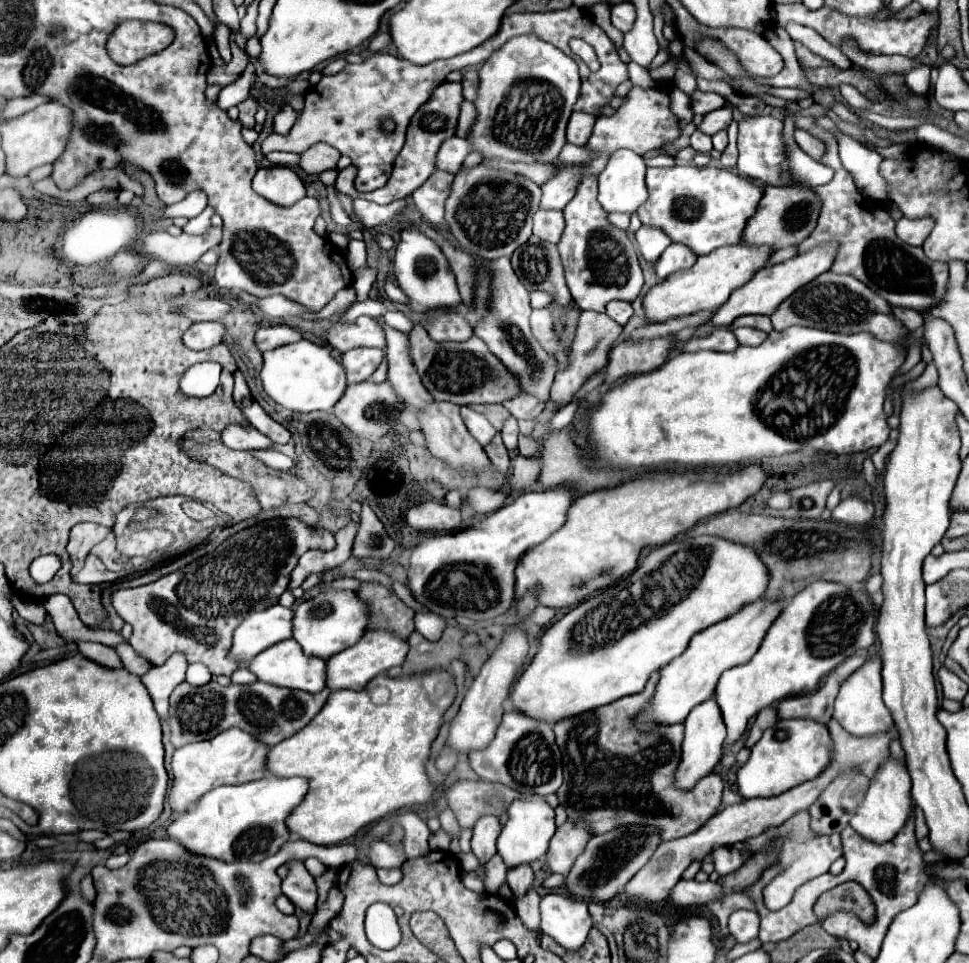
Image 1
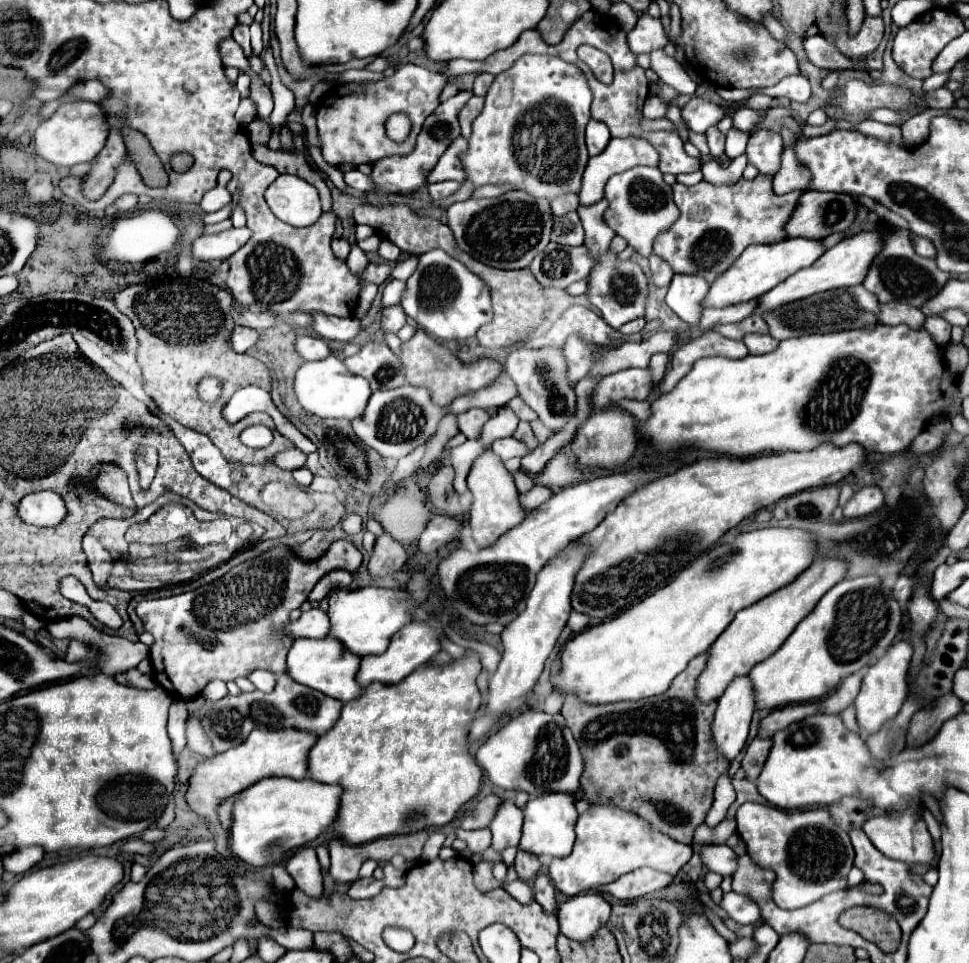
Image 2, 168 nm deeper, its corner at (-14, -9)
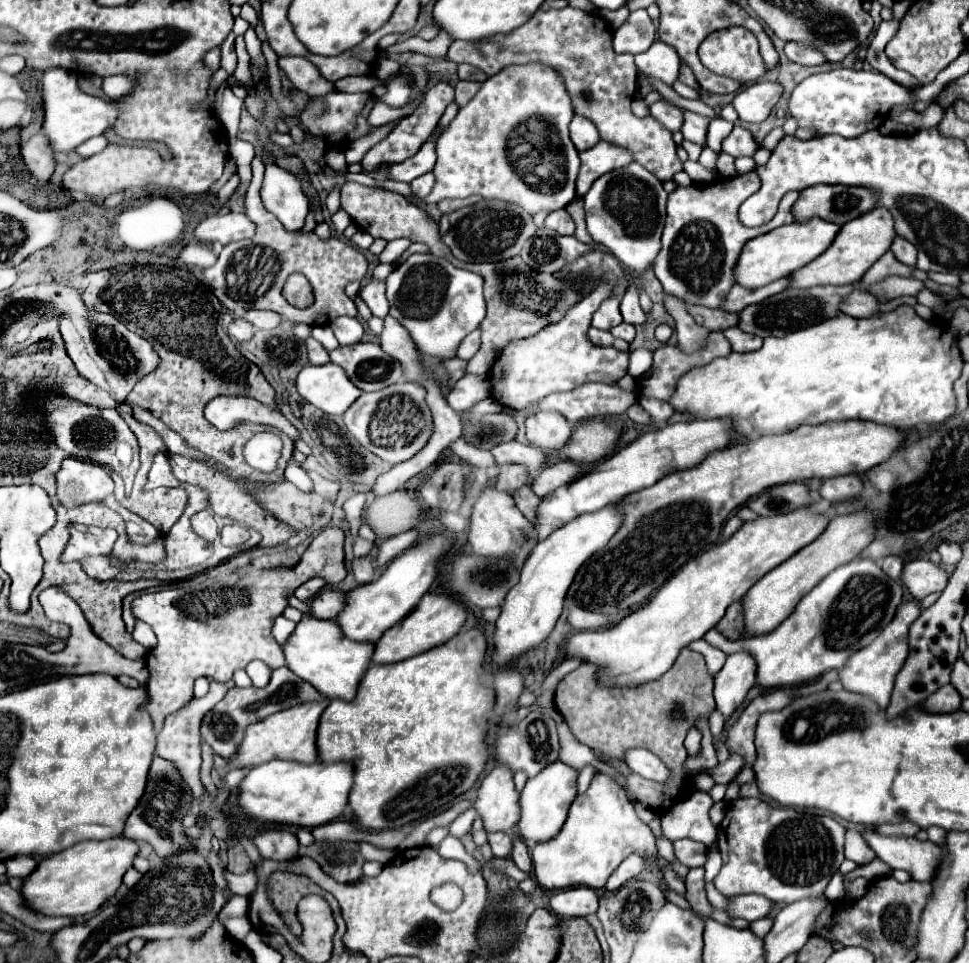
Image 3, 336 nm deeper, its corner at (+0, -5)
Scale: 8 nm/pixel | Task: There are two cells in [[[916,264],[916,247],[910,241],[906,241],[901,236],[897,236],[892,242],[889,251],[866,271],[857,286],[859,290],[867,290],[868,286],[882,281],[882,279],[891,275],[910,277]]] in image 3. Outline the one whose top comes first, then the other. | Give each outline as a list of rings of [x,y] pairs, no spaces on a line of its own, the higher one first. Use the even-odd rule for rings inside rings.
[[[897,236],[889,249],[899,263],[915,268],[917,264],[917,250],[913,243]]]
[[[887,251],[882,258],[878,259],[878,261],[876,261],[868,271],[866,271],[857,286],[859,290],[867,290],[868,286],[882,281],[885,277],[891,275],[910,277],[912,271],[913,267],[908,267],[907,265],[899,263],[894,257],[894,254]]]

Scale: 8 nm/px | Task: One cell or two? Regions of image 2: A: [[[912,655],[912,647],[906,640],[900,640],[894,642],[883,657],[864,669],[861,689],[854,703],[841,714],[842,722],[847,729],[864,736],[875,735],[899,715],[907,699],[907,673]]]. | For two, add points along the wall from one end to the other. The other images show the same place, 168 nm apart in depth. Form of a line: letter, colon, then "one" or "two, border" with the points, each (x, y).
A: two, border (854, 704), (855, 719), (862, 733)

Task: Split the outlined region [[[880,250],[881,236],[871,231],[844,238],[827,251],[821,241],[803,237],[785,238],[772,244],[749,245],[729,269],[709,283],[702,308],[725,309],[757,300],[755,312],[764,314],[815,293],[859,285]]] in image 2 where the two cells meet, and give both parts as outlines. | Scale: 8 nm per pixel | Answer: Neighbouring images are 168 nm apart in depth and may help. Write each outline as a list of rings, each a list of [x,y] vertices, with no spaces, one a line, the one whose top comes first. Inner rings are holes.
[[[867,231],[844,238],[831,249],[827,249],[812,265],[796,271],[796,273],[781,281],[779,285],[758,297],[755,312],[768,313],[793,301],[811,297],[815,293],[862,284],[865,275],[868,273],[869,264],[872,263],[873,258],[877,256],[877,252],[880,250],[881,236],[877,233]]]
[[[803,237],[785,238],[772,244],[749,245],[729,269],[724,270],[719,278],[709,283],[708,291],[702,301],[702,308],[725,309],[731,305],[757,300],[796,271],[812,265],[823,253],[825,253],[825,247],[822,246],[821,241]]]

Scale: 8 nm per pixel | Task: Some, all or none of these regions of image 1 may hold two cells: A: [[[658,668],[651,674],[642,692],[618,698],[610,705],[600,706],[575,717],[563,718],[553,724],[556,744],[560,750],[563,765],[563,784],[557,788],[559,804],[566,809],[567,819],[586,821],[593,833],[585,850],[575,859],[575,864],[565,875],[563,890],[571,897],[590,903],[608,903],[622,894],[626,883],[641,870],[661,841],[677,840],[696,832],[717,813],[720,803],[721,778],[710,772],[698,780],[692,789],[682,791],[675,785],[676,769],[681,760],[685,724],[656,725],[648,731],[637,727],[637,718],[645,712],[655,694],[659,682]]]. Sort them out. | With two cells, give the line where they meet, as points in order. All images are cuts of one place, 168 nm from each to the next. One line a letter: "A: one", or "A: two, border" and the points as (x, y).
A: two, border (593, 835), (603, 833), (615, 826), (640, 824), (652, 826), (658, 832), (661, 840)

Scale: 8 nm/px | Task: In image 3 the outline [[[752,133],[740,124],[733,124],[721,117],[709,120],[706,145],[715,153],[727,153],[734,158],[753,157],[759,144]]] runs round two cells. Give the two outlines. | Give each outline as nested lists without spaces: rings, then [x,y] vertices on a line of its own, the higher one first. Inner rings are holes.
[[[721,117],[709,120],[706,145],[715,153],[721,153],[721,144],[724,138],[731,133],[734,124]]]
[[[738,123],[734,124],[731,133],[722,141],[721,152],[734,158],[753,157],[754,152],[759,148],[759,144],[754,140],[748,129]]]

